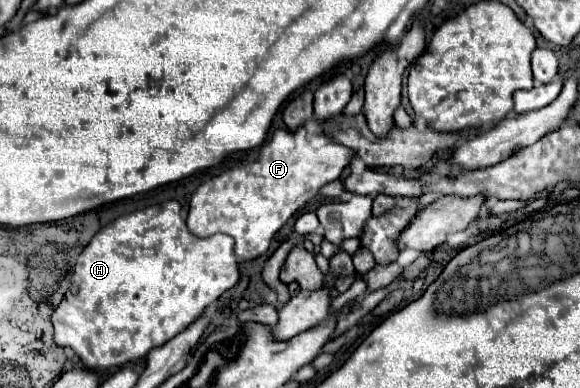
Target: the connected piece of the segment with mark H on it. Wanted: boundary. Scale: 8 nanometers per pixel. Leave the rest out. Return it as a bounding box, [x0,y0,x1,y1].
[51,201,239,371]

